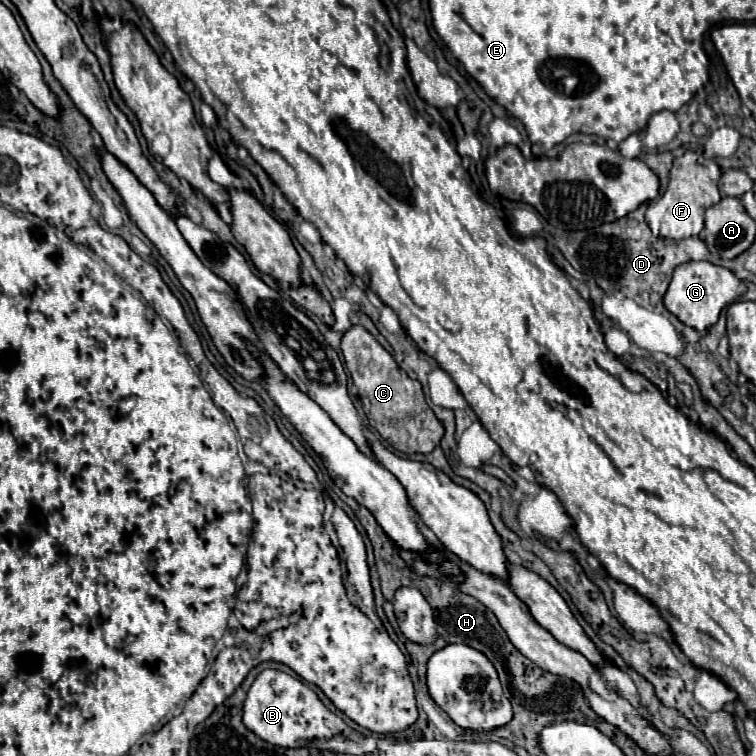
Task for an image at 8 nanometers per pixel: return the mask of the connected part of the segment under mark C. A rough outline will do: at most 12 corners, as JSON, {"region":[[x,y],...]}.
{"region":[[361,325],[341,339],[369,425],[401,453],[443,427],[421,383]]}

